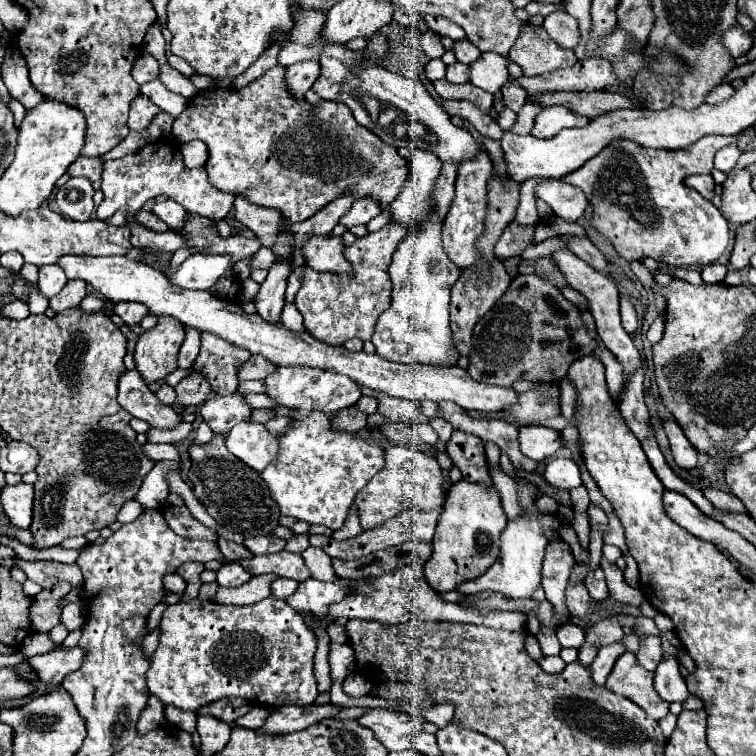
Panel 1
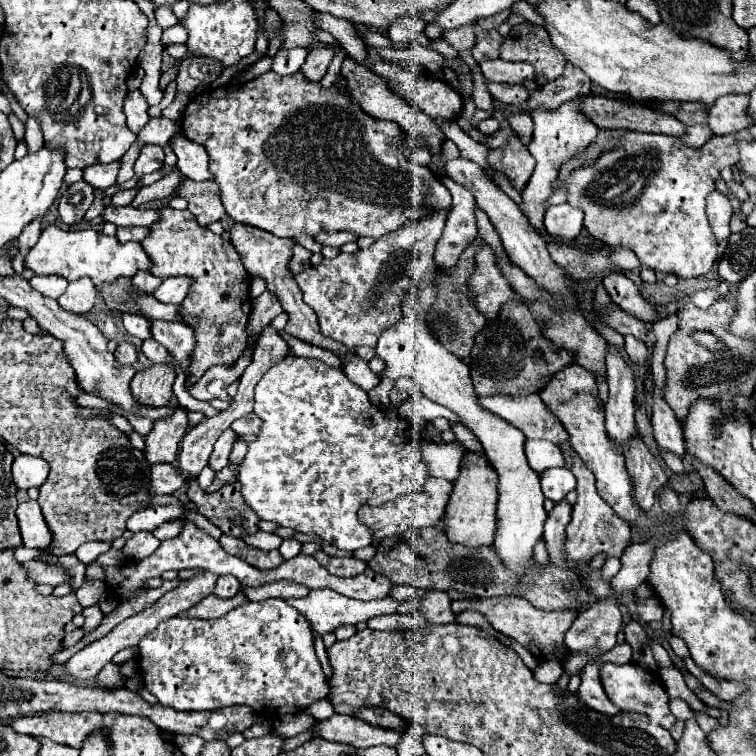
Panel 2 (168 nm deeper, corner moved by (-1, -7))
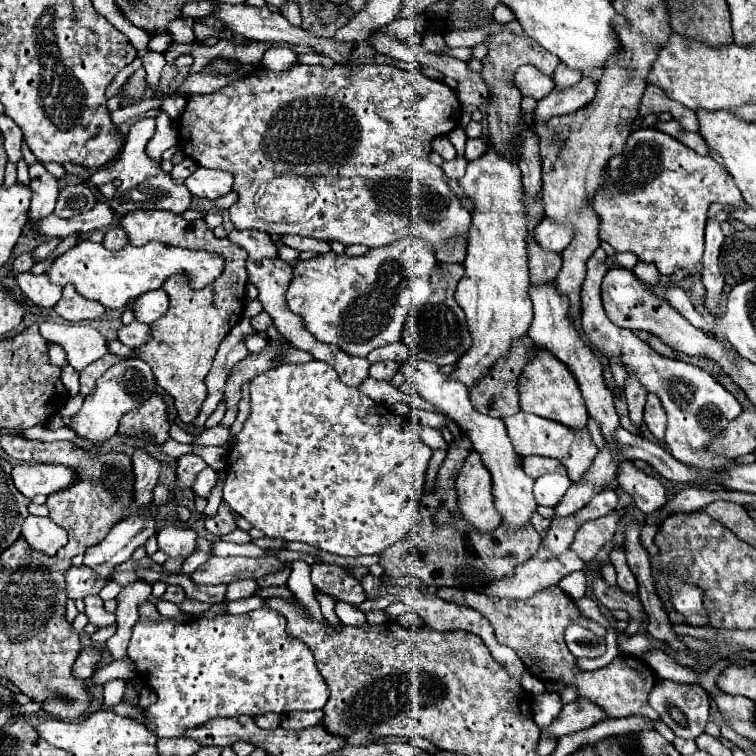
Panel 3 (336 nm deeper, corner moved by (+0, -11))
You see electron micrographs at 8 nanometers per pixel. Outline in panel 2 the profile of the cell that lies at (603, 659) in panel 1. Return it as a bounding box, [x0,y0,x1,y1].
[576,663,622,715]

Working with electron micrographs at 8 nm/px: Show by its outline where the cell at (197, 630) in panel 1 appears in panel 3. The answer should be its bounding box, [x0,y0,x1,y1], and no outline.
[129,607,329,737]

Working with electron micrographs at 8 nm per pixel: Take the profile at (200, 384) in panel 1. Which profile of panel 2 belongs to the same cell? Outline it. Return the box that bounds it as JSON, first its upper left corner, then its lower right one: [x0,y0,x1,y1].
[144,407,188,465]

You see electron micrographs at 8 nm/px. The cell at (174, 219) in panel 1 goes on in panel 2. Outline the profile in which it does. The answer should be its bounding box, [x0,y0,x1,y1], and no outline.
[102,205,160,227]

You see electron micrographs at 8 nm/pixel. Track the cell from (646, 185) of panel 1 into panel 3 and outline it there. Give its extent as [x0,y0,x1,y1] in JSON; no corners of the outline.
[589,127,745,275]

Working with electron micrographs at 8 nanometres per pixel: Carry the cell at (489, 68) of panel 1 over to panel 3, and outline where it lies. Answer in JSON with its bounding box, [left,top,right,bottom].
[513,65,555,101]

